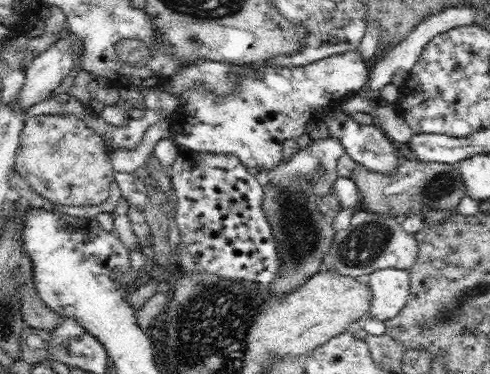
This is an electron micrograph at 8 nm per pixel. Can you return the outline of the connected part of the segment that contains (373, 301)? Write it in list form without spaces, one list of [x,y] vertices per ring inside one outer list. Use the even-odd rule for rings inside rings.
[[[384,268],[369,274],[369,310],[363,318],[387,321],[401,312],[409,296],[409,272],[398,268]]]

